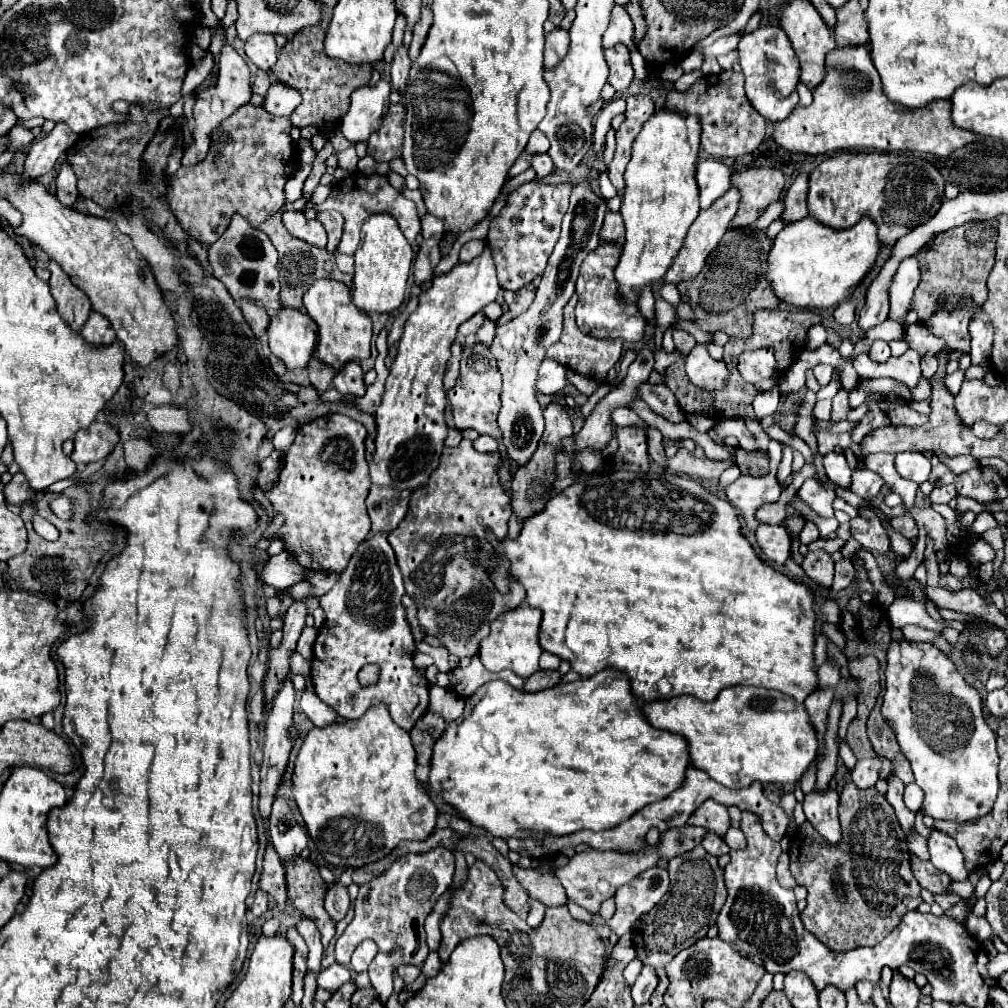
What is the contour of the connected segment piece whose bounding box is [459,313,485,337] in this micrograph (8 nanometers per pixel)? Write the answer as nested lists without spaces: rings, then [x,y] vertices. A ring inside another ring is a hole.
[[[479,313],[479,315],[473,315],[471,319],[467,319],[467,323],[463,323],[461,327],[459,327],[459,333],[463,335],[463,337],[467,337],[467,335],[473,335],[481,325],[483,325],[483,319],[485,319],[485,315],[483,313]]]

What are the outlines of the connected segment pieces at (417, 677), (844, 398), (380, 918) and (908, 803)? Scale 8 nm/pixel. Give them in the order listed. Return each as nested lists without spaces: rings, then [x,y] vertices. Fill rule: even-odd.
[[[377,535],[367,543],[361,543],[353,553],[347,569],[343,571],[337,585],[321,597],[321,607],[325,611],[325,625],[319,629],[317,641],[313,645],[313,661],[311,661],[311,679],[315,685],[315,693],[321,701],[333,707],[343,719],[361,719],[371,707],[383,703],[387,705],[391,719],[411,731],[415,721],[427,711],[429,705],[429,681],[413,667],[413,635],[405,617],[405,609],[401,605],[403,597],[403,577],[399,569],[391,569],[391,545],[387,543],[387,535]],[[377,663],[381,667],[379,681],[371,687],[361,687],[357,681],[357,673],[363,665]]]
[[[841,387],[841,389],[837,391],[837,395],[833,397],[833,411],[831,411],[831,419],[833,419],[833,421],[847,419],[851,409],[853,409],[853,407],[849,405],[849,391]]]
[[[437,847],[421,855],[403,855],[391,863],[391,867],[375,877],[373,881],[365,883],[359,889],[359,895],[353,903],[355,917],[347,925],[345,933],[337,939],[335,945],[335,959],[341,965],[347,965],[355,947],[371,939],[378,947],[376,958],[372,961],[368,969],[368,975],[379,999],[387,1003],[387,999],[393,993],[393,975],[399,965],[423,965],[429,947],[425,943],[425,929],[423,923],[427,915],[433,911],[435,901],[439,895],[443,895],[451,881],[453,881],[453,871],[455,871],[455,855],[445,849]]]
[[[910,783],[905,786],[903,801],[905,806],[916,813],[920,810],[924,798],[922,789],[916,783]]]

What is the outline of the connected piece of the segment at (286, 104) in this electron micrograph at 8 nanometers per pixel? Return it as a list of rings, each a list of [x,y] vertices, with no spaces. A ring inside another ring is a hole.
[[[271,83],[267,95],[265,95],[265,111],[271,115],[283,115],[289,117],[291,111],[295,111],[295,107],[301,103],[301,95],[299,91],[295,91],[293,87],[283,87],[283,83]]]

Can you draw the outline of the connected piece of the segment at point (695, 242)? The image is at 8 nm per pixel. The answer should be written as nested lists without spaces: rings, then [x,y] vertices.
[[[731,187],[731,189],[729,189],[723,197],[719,197],[709,209],[705,209],[705,211],[699,213],[699,217],[695,219],[695,223],[691,225],[691,229],[689,229],[689,233],[687,233],[687,237],[685,237],[685,247],[681,249],[681,253],[675,257],[673,265],[669,267],[669,271],[665,273],[665,277],[661,279],[661,287],[669,285],[669,283],[679,285],[681,281],[691,281],[695,275],[699,275],[699,271],[703,269],[707,257],[709,257],[711,251],[719,245],[721,237],[723,237],[725,231],[729,229],[729,223],[731,223],[731,219],[733,219],[735,213],[737,213],[737,205],[739,205],[739,191],[735,191],[735,189]]]

